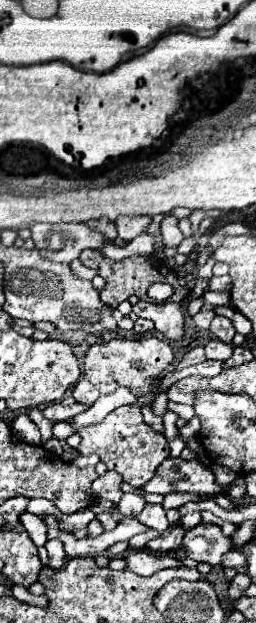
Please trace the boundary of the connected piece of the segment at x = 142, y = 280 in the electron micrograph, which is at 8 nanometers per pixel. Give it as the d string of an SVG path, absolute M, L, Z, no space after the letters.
M83 250L81 256L79 256L79 260L87 268L93 268L105 280L105 288L101 290L101 300L107 302L107 306L111 306L111 308L117 308L123 300L127 300L133 294L139 296L141 300L147 300L147 288L151 284L155 284L155 282L167 282L167 284L171 284L173 290L175 290L173 296L171 296L171 300L175 300L175 302L185 300L187 294L189 294L189 288L179 286L179 280L175 276L175 272L167 266L167 262L159 260L155 256L131 256L131 258L125 258L121 262L115 262L115 260L107 258L107 256L103 256L97 250Z

